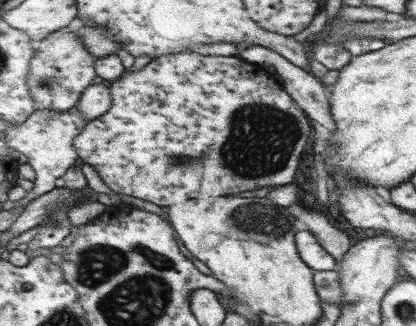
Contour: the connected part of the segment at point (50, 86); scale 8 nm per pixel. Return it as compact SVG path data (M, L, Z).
M71 30L58 31L38 46L30 73L30 90L34 94L37 110L72 110L78 108L86 89L94 85L94 78L100 76L98 58L86 46L82 34Z

